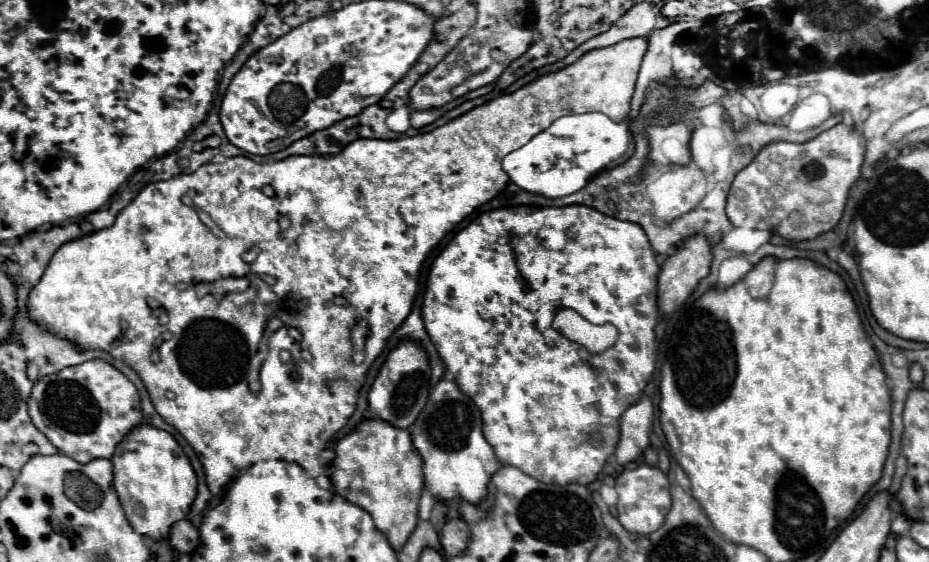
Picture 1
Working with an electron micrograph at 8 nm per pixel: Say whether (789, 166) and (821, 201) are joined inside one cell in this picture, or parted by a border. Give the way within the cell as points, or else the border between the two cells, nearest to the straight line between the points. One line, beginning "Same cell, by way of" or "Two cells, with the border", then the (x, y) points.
Same cell, by way of (803, 181)

